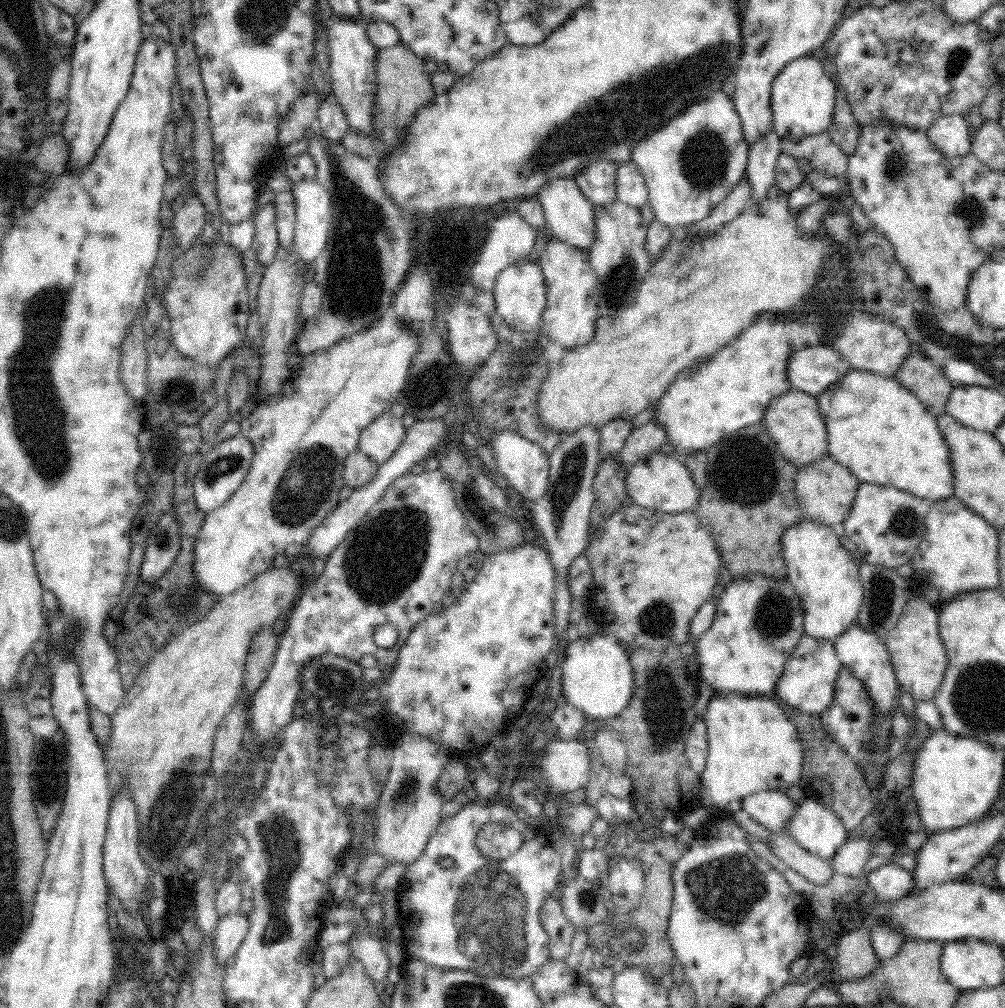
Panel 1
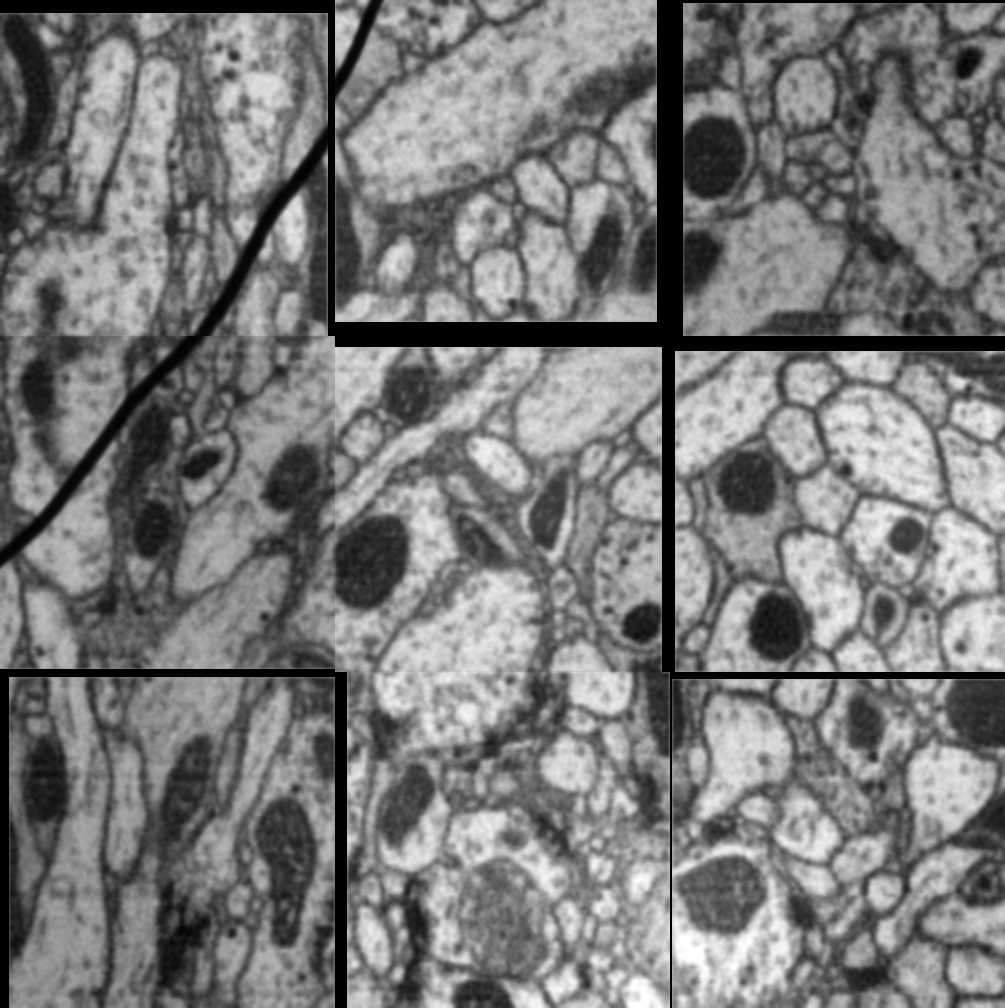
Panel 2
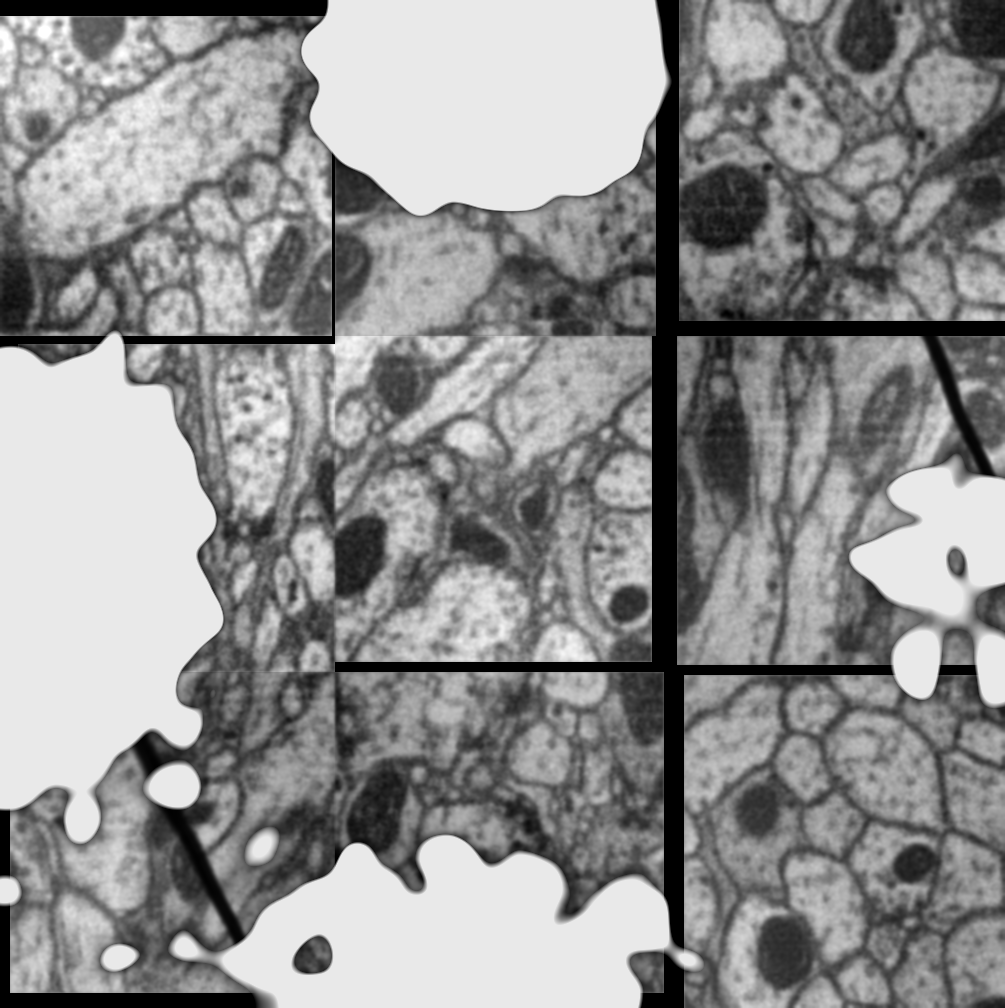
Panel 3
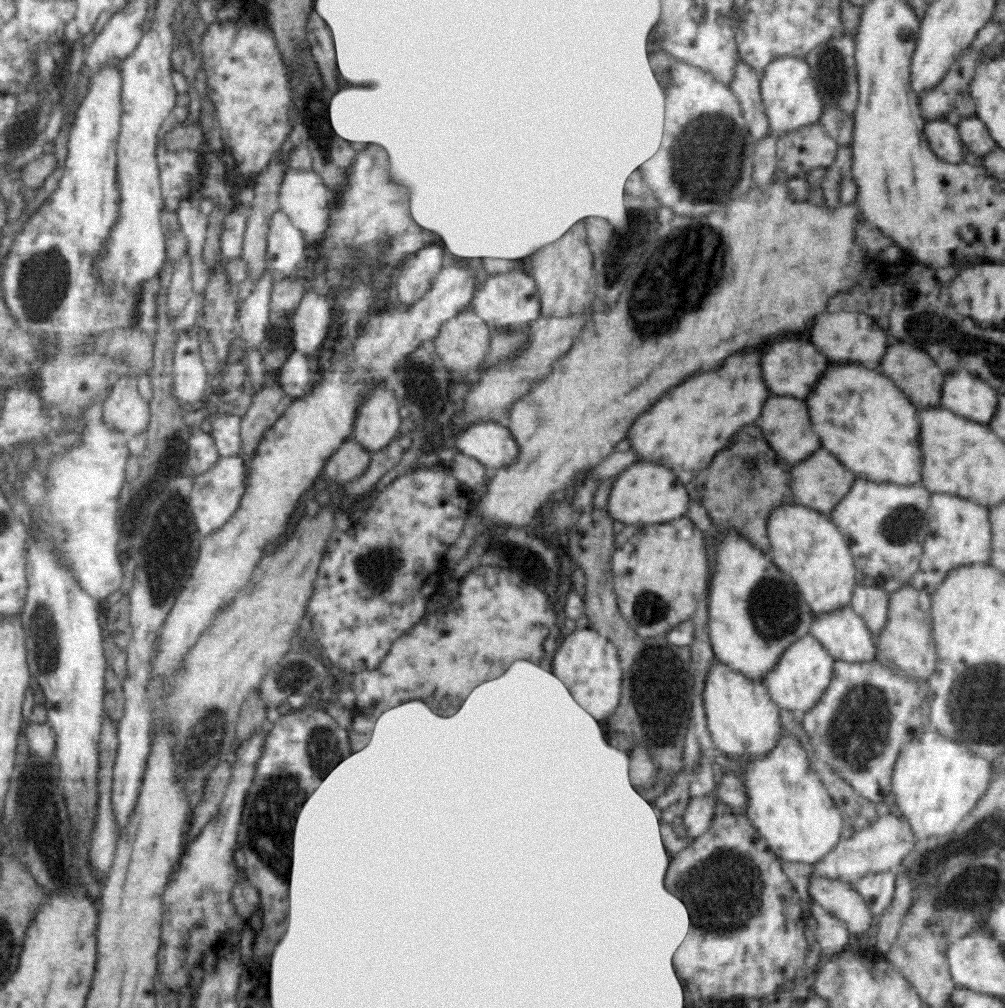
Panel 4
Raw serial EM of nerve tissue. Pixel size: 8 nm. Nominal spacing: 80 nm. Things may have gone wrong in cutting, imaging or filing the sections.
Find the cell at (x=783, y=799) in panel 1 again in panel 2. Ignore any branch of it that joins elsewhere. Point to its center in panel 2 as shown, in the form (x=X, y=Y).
(x=757, y=807)

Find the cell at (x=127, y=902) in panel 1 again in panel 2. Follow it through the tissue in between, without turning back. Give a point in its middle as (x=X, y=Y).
(x=127, y=826)

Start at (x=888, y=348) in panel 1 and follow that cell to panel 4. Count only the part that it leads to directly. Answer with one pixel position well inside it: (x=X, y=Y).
(x=846, y=338)

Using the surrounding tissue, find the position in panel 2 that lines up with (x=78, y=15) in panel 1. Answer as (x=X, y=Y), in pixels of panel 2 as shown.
(x=80, y=35)

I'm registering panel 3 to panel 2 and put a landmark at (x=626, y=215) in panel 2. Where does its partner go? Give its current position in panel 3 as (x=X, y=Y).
(x=304, y=250)

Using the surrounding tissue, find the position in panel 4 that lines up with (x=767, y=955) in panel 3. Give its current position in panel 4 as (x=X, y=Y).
(x=757, y=615)

